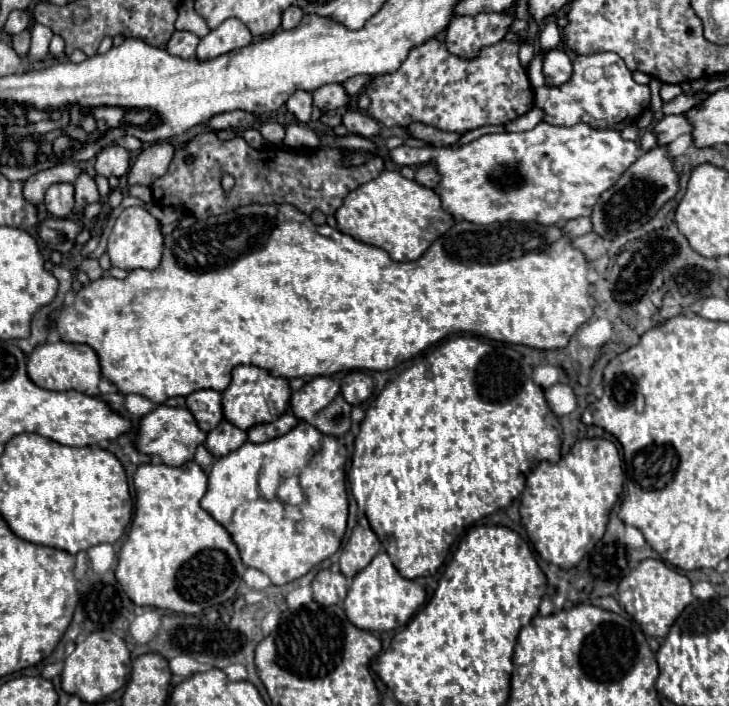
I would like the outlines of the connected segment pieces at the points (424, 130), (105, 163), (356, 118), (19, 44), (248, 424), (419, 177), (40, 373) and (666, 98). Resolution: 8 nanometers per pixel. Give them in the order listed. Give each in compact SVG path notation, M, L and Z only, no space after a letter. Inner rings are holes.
M413 123L407 127L409 133L415 137L415 139L421 139L433 147L443 147L443 145L453 145L457 143L463 133L449 133L449 131L441 131L441 129L435 129L435 127L429 127L429 125L423 125L423 123Z
M117 145L103 149L97 155L97 163L95 163L97 173L103 177L111 177L111 175L123 177L129 171L129 167L131 167L131 153Z
M347 111L347 113L343 115L343 125L347 127L349 133L361 135L361 137L367 137L367 139L381 133L379 123L377 123L373 117L363 115L363 113L359 113L359 111Z
M29 29L13 37L13 49L15 49L15 53L19 53L19 57L25 57L27 47L29 47Z
M239 365L233 369L231 385L223 391L223 413L225 419L235 427L247 431L259 423L271 423L275 417L281 417L289 409L291 387L283 377L275 377L269 371L255 365Z
M421 165L417 171L415 171L415 181L423 187L429 187L429 189L435 189L437 183L439 183L439 173L435 169L435 165Z
M57 341L57 343L45 343L39 345L27 361L27 373L33 383L37 383L43 389L51 391L67 391L75 389L87 395L97 397L99 395L99 379L101 379L101 367L99 367L99 357L89 345L81 343L67 343L67 341Z
M662 83L660 88L660 96L663 102L669 102L682 93L681 86L677 84Z

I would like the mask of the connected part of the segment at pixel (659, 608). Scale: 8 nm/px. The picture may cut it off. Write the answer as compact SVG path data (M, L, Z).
M645 559L619 583L619 605L641 625L651 637L667 637L671 625L681 611L693 601L691 581L657 559Z

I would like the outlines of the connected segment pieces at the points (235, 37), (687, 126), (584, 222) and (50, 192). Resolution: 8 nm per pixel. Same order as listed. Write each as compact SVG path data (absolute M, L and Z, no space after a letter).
M231 17L199 41L195 59L197 61L207 61L207 59L225 55L229 51L235 51L235 49L241 49L241 47L249 45L251 39L253 37L251 37L249 29L239 19Z
M667 115L655 125L653 131L659 135L659 145L667 145L675 141L679 135L691 133L693 123L687 119L687 115Z
M577 217L577 219L571 219L567 221L567 225L563 227L563 233L569 235L569 237L579 237L579 235L585 235L591 231L591 219L589 217Z
M57 183L51 185L45 193L45 207L55 217L67 217L73 213L75 199L73 199L73 185L71 183Z

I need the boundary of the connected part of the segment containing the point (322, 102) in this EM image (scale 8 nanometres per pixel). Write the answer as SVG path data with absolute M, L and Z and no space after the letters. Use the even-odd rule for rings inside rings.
M339 83L323 85L313 91L313 105L319 107L323 113L335 111L335 109L347 105L347 101L349 101L349 95L343 91L343 87Z

